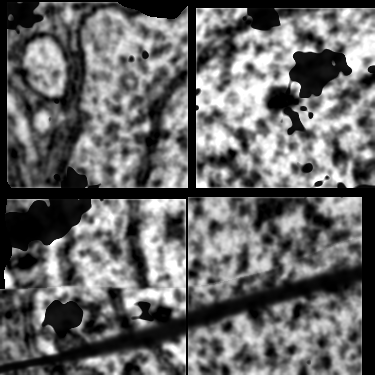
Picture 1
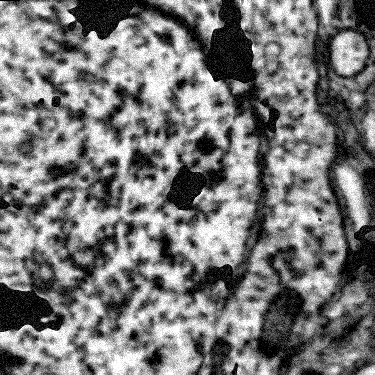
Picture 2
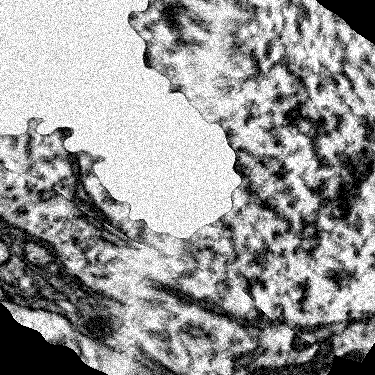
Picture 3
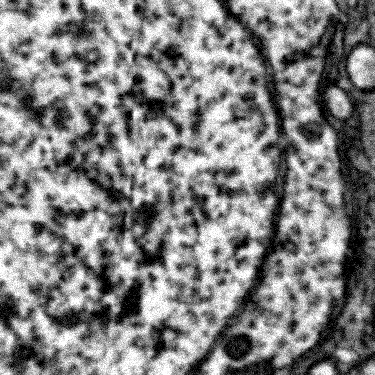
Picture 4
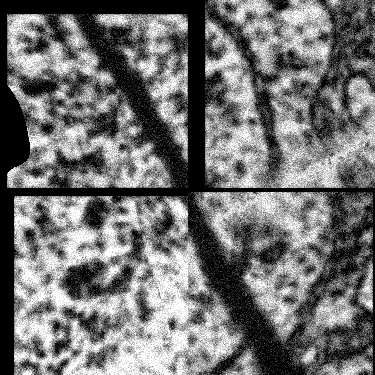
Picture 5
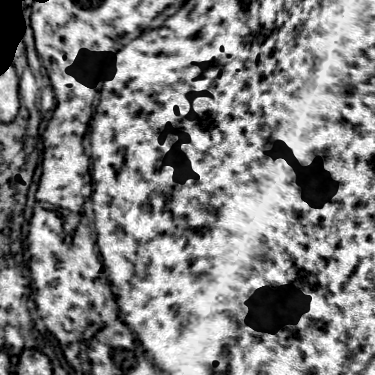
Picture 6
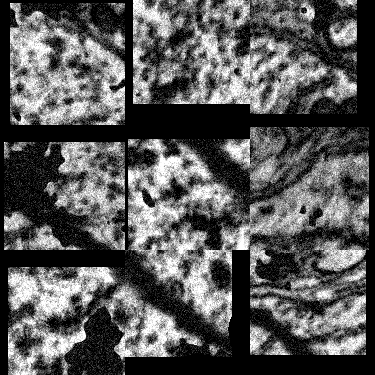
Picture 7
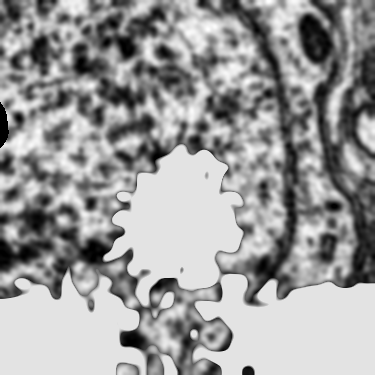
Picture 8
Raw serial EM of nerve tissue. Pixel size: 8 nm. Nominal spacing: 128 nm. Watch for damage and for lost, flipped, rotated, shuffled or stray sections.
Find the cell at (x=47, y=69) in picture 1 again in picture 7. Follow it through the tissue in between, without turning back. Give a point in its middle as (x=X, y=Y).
(x=345, y=252)

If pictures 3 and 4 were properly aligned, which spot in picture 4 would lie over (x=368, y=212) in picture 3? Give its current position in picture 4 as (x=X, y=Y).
(x=94, y=350)

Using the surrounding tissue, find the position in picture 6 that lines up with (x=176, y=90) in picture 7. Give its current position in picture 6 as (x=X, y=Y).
(x=350, y=44)

